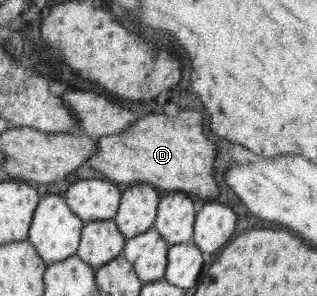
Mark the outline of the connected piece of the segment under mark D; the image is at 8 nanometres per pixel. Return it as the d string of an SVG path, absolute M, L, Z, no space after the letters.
M194 110L143 113L123 133L98 138L98 151L87 163L115 182L156 185L170 193L181 191L213 200L221 195L213 168L219 147L209 139L205 122L205 114Z

